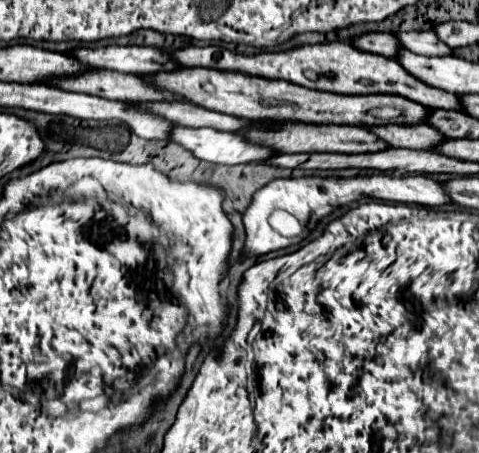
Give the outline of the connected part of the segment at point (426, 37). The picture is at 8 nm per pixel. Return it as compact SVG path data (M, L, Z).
M400 32L396 34L402 38L402 44L422 56L452 56L452 48L446 46L434 32Z

